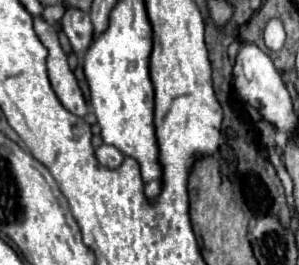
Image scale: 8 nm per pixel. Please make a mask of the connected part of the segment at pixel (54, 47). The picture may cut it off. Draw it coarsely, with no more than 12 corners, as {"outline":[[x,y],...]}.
{"outline":[[34,16],[34,30],[48,50],[48,78],[68,112],[86,116],[78,88],[54,28]]}

